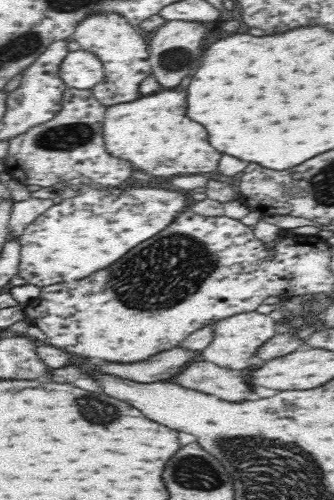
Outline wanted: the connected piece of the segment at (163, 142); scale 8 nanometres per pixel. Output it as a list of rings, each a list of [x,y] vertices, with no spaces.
[[[180,89],[160,91],[132,103],[116,103],[106,108],[103,137],[110,155],[130,161],[154,177],[210,173],[218,169],[220,153],[208,143],[206,129],[186,115],[186,93]]]

